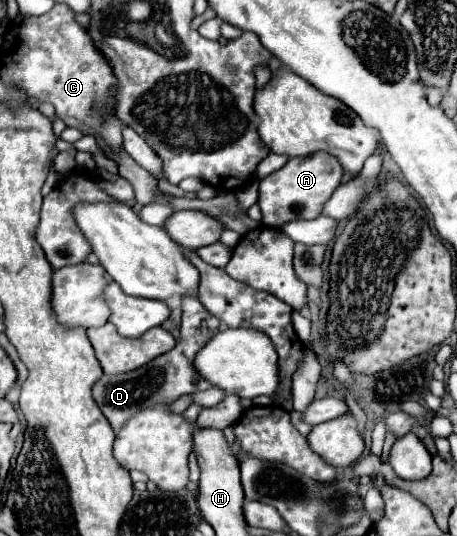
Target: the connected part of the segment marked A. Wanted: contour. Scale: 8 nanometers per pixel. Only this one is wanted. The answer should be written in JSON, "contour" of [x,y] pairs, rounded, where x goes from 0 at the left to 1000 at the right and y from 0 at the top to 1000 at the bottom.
{"contour":[[[687,285],[687,293],[630,297],[630,304],[613,319],[569,338],[565,382],[578,405],[573,416],[582,424],[600,424],[600,420],[617,420],[643,409],[696,405],[705,394],[705,382],[722,371],[731,353],[744,345],[748,326],[753,326],[748,312],[718,285]]]}

